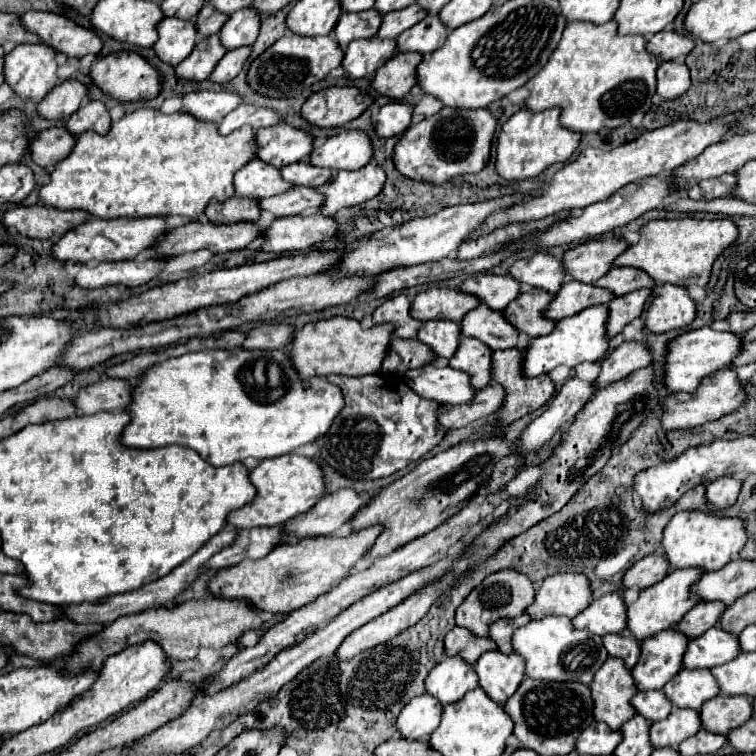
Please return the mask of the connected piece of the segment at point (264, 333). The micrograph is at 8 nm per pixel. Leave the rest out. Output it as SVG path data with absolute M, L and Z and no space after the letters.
M260 324L246 332L242 348L246 350L284 350L290 344L294 328L288 324Z

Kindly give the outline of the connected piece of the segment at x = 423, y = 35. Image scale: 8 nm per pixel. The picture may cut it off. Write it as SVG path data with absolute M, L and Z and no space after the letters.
M438 14L426 16L422 22L414 24L406 32L398 36L398 50L400 52L418 52L418 54L430 54L438 50L448 38L448 28L440 22Z

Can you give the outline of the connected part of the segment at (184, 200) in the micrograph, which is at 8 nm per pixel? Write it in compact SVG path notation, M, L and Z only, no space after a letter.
M138 108L118 122L106 136L92 130L80 134L68 158L56 164L50 182L40 188L40 202L60 210L86 210L96 218L122 218L122 216L190 216L198 218L210 198L228 200L234 196L234 172L256 156L254 128L242 126L228 136L218 132L218 124L202 124L186 112L162 114L154 108Z

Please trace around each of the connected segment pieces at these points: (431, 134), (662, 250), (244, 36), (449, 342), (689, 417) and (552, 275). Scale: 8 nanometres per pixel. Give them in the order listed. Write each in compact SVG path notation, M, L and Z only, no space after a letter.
M500 106L478 110L442 108L438 114L424 118L402 134L394 148L394 164L404 176L432 184L448 182L458 174L476 174L490 158L494 132L502 114L504 110Z
M650 220L640 228L640 240L628 246L612 266L628 266L644 270L658 284L706 286L712 262L736 240L738 228L730 220Z
M242 8L234 12L220 30L222 44L228 50L254 44L260 32L260 22L262 22L262 16L256 8Z
M430 320L430 322L424 322L416 338L426 342L436 354L436 358L450 360L458 348L460 324L452 320Z
M722 370L722 372L714 372L712 376L706 376L706 380L702 380L702 384L698 384L698 388L694 392L678 392L678 394L668 394L668 398L664 400L662 408L662 428L664 430L688 430L688 428L696 428L702 426L710 420L718 420L730 412L734 412L738 406L742 406L746 402L746 394L736 378L734 370Z
M536 252L526 260L516 260L508 272L516 282L546 290L548 294L556 294L566 278L562 262L546 252Z

